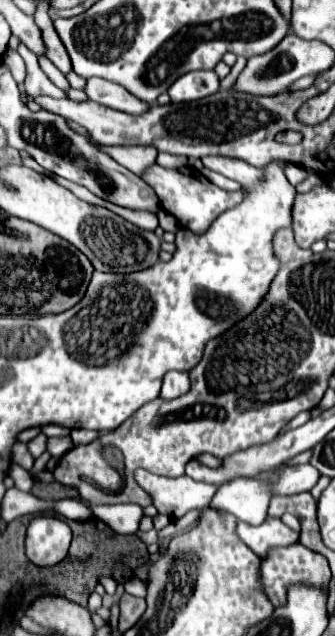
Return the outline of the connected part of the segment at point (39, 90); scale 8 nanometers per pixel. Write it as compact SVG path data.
M20 43L20 45L18 45L18 53L20 53L20 57L24 59L26 69L28 69L24 87L26 87L26 93L28 93L30 97L48 95L48 97L54 97L54 99L66 99L66 93L64 93L62 89L58 89L58 87L44 75L44 71L42 71L40 65L38 65L38 57L36 57L32 51L28 51L28 49Z

